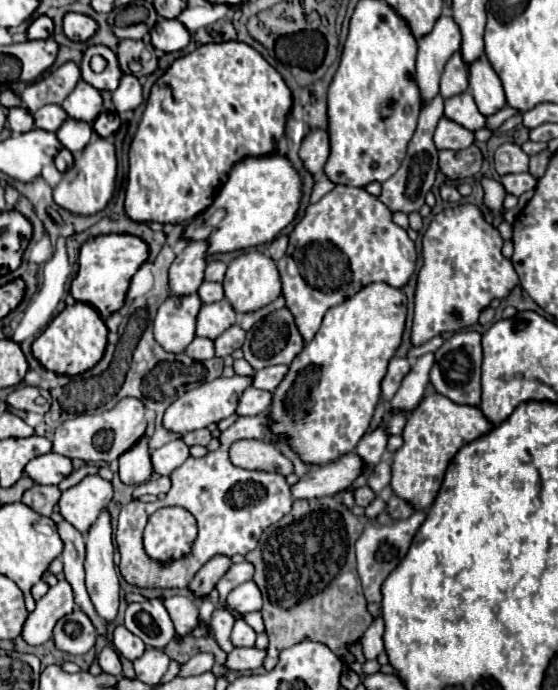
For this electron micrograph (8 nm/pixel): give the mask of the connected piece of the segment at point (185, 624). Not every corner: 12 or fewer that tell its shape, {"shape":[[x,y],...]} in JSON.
{"shape":[[169,597],[163,603],[177,635],[189,635],[209,623],[189,597]]}

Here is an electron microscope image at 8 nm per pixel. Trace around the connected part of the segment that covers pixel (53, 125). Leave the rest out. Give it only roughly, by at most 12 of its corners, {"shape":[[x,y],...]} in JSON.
{"shape":[[45,105],[33,113],[35,127],[57,131],[67,119],[59,105]]}

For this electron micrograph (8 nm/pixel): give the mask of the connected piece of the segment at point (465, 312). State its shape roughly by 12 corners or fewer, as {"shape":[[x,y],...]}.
{"shape":[[475,203],[423,235],[411,343],[471,327],[517,285]]}

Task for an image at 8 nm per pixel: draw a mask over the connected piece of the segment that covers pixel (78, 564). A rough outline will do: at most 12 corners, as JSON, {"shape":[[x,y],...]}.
{"shape":[[57,523],[65,543],[65,579],[77,605],[91,617],[99,633],[105,621],[93,611],[85,591],[85,537],[71,523]]}

